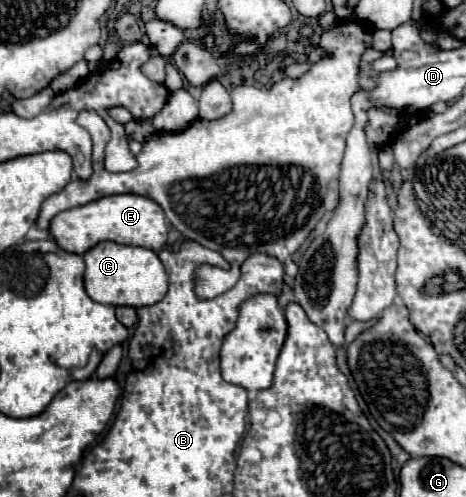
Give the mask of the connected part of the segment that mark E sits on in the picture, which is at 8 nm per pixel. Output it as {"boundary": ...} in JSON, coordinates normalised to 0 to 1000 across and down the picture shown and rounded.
{"boundary":[[[230,392],[174,416],[131,425],[105,457],[114,481],[148,509],[182,509],[212,485],[247,485],[264,493],[298,493],[341,505],[358,485],[358,441],[350,421],[320,396],[303,392]]]}

